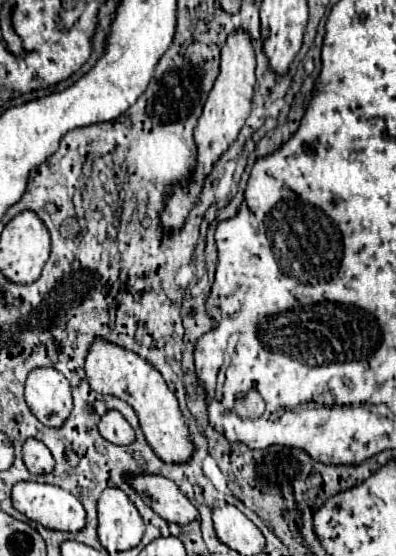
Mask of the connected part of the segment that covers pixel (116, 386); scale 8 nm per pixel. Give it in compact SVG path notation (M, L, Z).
M95 338L85 358L85 372L95 392L123 398L133 406L139 416L141 430L159 458L163 458L165 462L185 462L187 458L191 458L193 444L189 440L189 430L179 410L177 398L167 388L161 372L155 370L147 360L109 340Z

